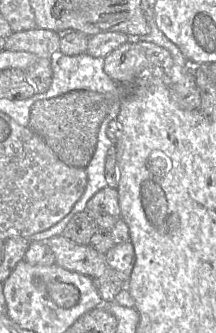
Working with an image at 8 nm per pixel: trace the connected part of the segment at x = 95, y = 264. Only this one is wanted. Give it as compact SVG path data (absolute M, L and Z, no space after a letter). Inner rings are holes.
M56 236L46 241L55 256L55 264L92 279L104 274L109 265L104 254L90 245L79 245L64 236Z

